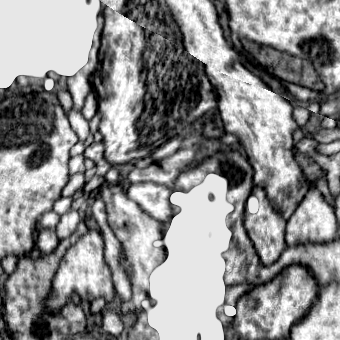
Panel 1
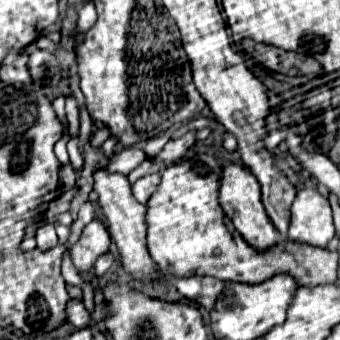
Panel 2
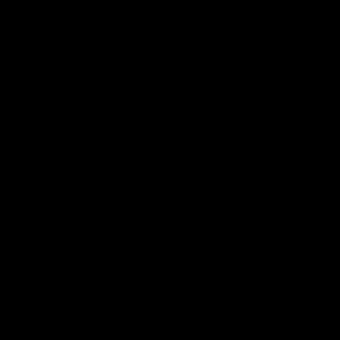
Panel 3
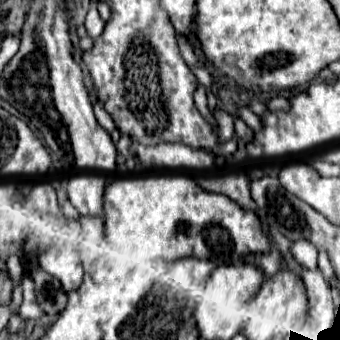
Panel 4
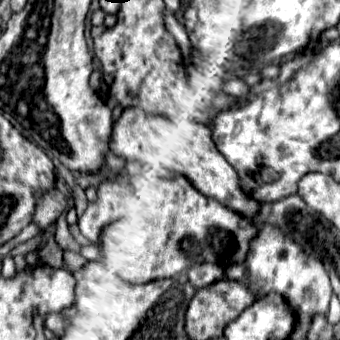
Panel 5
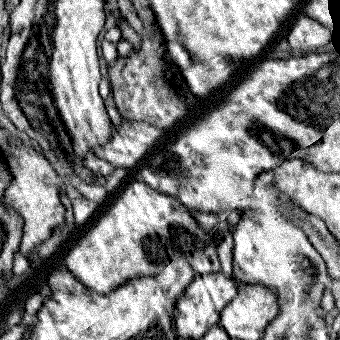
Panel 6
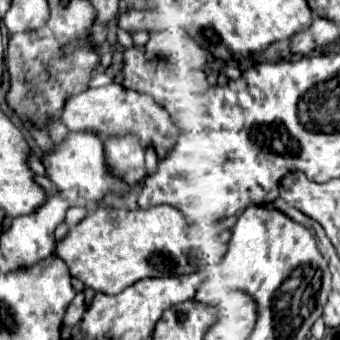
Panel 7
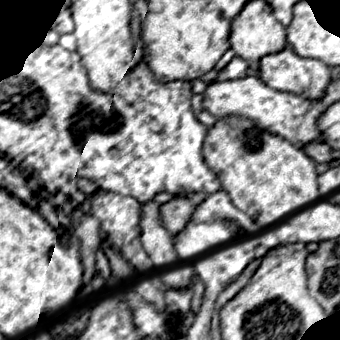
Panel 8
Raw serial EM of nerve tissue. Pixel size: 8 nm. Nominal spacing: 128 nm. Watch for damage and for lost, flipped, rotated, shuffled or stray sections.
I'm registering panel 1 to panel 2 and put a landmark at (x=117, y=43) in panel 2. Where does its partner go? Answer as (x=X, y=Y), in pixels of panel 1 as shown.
(x=129, y=45)

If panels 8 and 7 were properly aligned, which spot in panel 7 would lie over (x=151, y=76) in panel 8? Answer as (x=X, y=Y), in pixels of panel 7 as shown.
(x=258, y=199)

